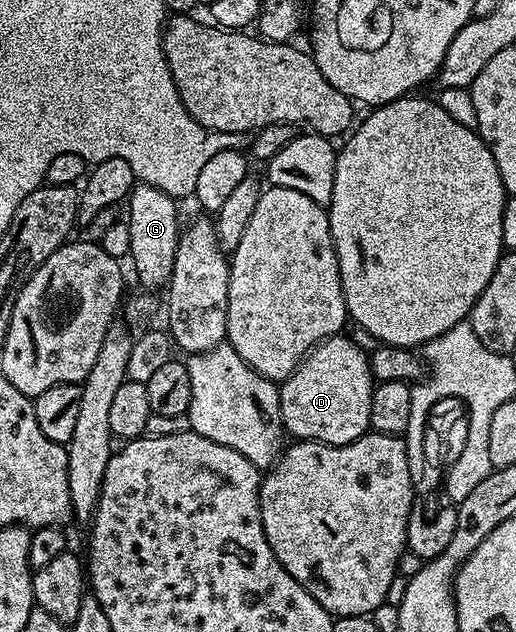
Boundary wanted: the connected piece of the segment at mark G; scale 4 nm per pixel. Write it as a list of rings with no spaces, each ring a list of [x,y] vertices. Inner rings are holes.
[[[137,182],[126,200],[128,216],[126,222],[130,229],[130,264],[136,270],[136,279],[141,288],[167,288],[170,277],[174,273],[174,253],[178,253],[178,241],[182,230],[180,215],[176,212],[177,200],[149,183]]]

